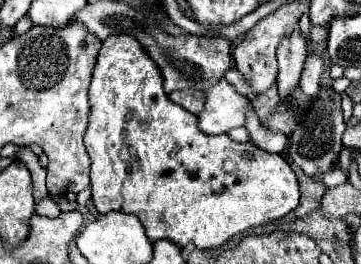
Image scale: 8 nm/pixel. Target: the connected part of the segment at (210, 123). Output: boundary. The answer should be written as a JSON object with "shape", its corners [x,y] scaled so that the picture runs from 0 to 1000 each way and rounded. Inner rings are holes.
{"shape":[[[612,295],[612,311],[568,341],[568,409],[551,432],[551,492],[579,515],[629,508],[634,492],[673,477],[679,417],[684,371],[657,356],[651,333]]]}

